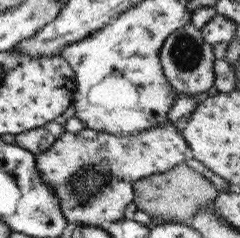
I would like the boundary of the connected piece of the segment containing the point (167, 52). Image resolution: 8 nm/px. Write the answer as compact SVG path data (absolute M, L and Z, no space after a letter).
M184 23L184 27L174 30L165 38L160 47L159 60L164 78L168 80L174 92L194 96L200 92L206 92L213 85L215 59L210 46L211 44L202 38L200 29L191 23Z

